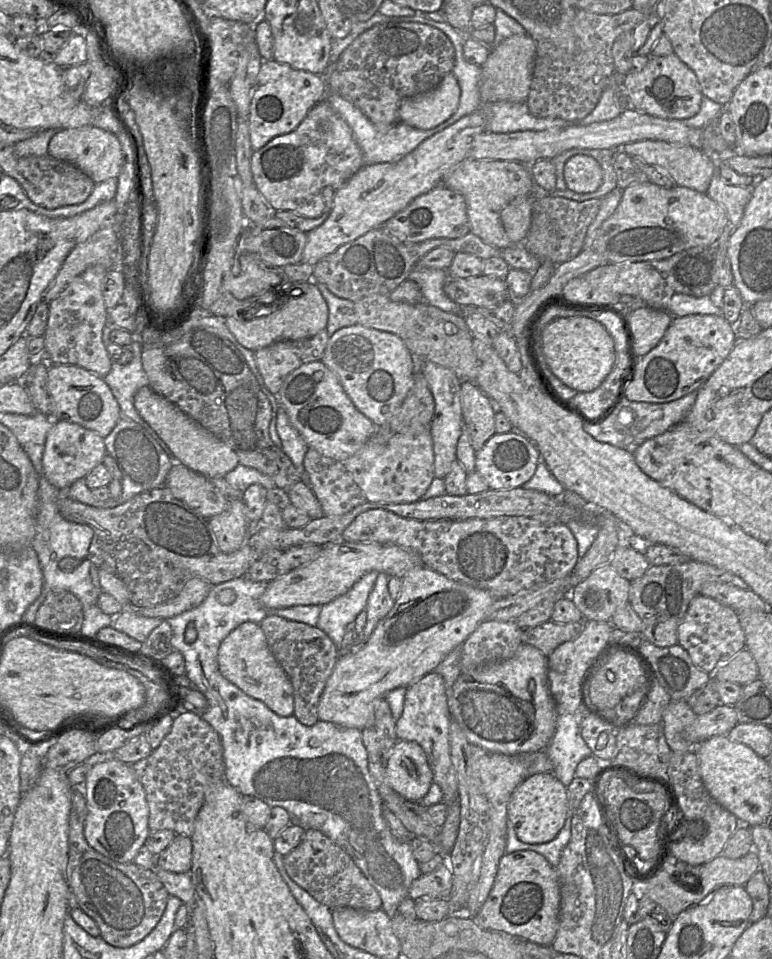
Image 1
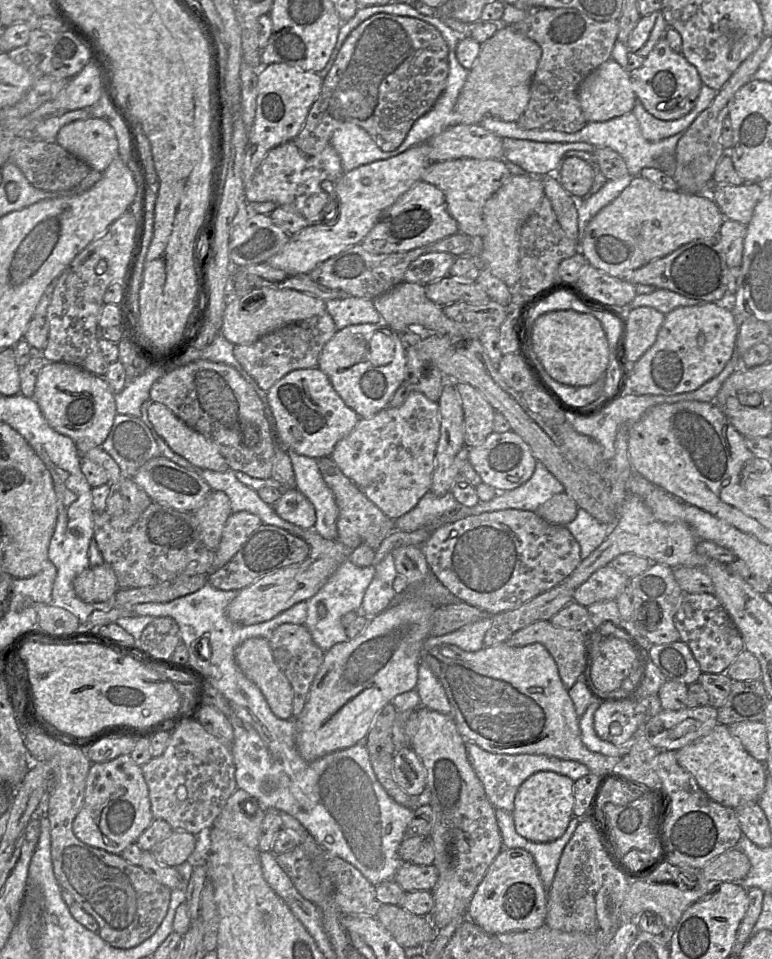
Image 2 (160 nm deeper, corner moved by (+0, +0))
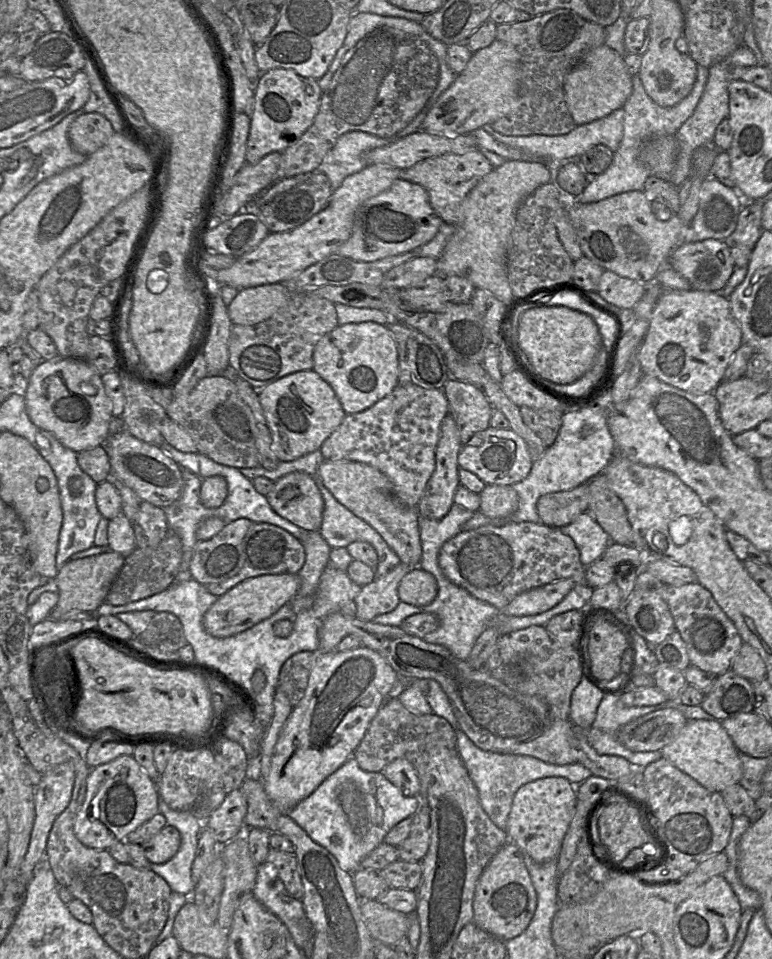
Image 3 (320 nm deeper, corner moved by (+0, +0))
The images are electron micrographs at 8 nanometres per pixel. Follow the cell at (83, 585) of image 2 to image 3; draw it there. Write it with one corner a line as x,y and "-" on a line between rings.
114,551
98,555
68,560
59,570
56,579
59,600
48,618
61,620
64,614
71,610
96,613
96,610
106,602
109,589
124,565
125,557

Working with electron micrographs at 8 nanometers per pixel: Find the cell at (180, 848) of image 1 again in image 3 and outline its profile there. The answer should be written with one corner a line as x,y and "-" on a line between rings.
166,825
148,841
141,844
148,861
163,864
173,858
181,844
180,832
174,826

